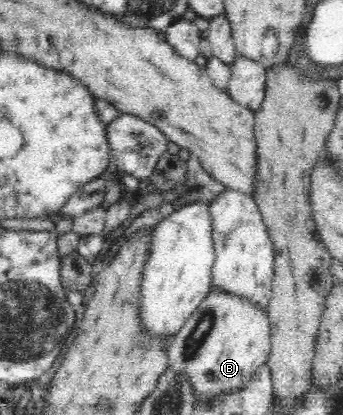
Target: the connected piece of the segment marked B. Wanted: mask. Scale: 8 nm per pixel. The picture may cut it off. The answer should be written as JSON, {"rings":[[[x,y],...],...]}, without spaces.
{"rings":[[[211,291],[170,341],[167,347],[168,368],[174,370],[174,375],[188,375],[197,399],[213,398],[244,387],[252,374],[267,363],[271,347],[270,316],[267,308],[226,291]]]}

